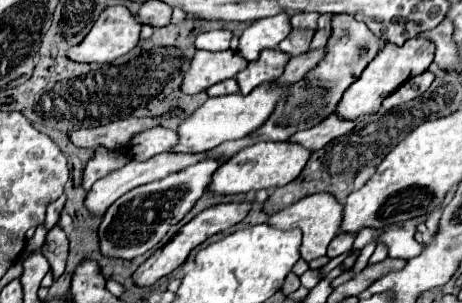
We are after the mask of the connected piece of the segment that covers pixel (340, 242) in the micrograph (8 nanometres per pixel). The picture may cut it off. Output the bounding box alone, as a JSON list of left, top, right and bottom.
[328,234,358,258]

